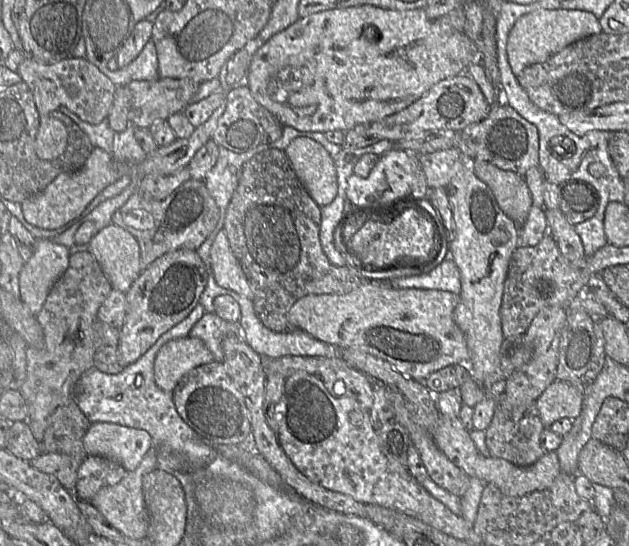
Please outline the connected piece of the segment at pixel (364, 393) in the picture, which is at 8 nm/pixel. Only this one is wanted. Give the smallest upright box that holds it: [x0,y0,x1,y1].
[321,368,374,410]

